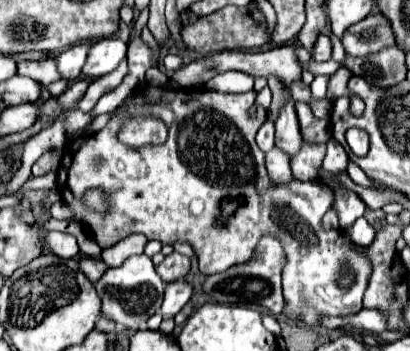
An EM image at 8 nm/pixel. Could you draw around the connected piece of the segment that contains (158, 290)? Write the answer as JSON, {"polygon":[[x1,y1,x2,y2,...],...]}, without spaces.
{"polygon":[[143,253,143,255,129,257,121,267,107,269,107,273,95,285,95,289,103,301,103,315,107,319,113,319,115,323,121,323,127,329,135,331,135,329,139,329,139,321,149,319,151,315,155,315,161,309,165,283,157,275,153,261]]}

